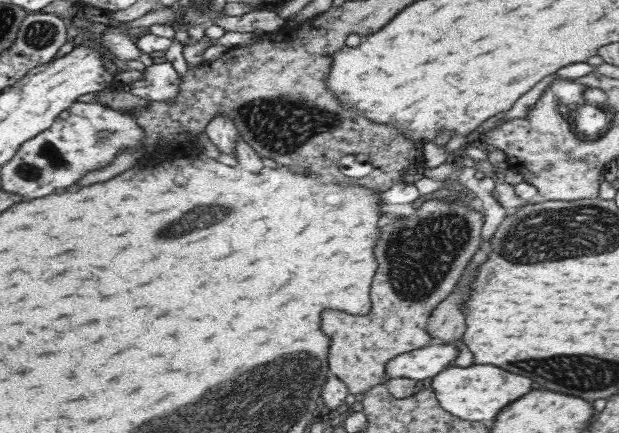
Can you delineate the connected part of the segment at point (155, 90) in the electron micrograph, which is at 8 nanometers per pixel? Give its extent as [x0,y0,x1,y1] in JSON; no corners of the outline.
[122,61,180,104]

